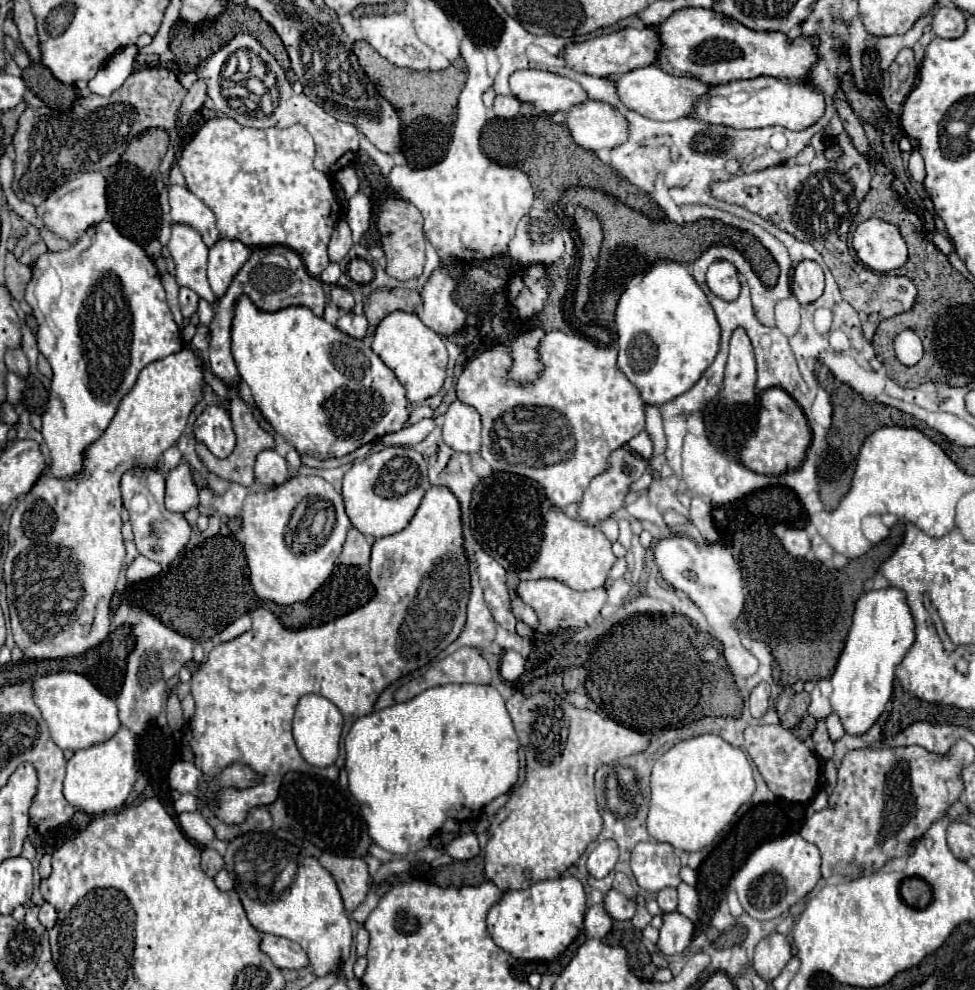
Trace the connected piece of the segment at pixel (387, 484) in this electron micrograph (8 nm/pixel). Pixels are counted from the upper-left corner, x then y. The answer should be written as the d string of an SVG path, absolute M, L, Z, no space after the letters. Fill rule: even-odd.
M389 446L381 452L371 454L363 462L353 464L353 468L343 478L343 502L351 526L365 536L389 536L401 532L413 518L423 494L429 490L427 464L413 448Z

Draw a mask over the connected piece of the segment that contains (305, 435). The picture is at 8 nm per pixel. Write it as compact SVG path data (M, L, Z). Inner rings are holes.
M247 294L235 304L231 326L231 352L241 380L251 388L257 408L267 422L281 434L299 454L315 458L343 458L363 444L405 428L409 420L409 400L397 376L371 350L367 340L357 340L341 332L337 326L315 316L305 306L289 306L277 312L259 310Z

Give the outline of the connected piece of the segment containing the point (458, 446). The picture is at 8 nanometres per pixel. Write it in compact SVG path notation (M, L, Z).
M455 400L445 414L443 440L455 452L477 454L481 448L479 414L471 406L465 406L463 402Z

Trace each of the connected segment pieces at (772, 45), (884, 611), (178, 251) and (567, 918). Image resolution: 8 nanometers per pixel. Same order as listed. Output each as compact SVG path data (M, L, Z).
M679 10L661 22L659 30L659 66L673 76L691 76L705 84L725 84L757 76L803 80L819 62L817 48L821 40L817 36L797 36L795 40L787 40L783 32L755 32L715 10Z
M895 586L869 590L855 604L853 624L849 628L845 648L831 676L833 694L831 708L841 718L845 732L863 734L883 714L895 680L895 668L915 644L915 622L907 596Z
M171 224L167 248L177 266L177 284L191 288L213 306L217 298L207 280L207 246L201 234L193 226Z
M575 876L541 880L527 890L509 890L501 902L489 910L487 930L495 944L519 960L557 958L583 928L585 890Z

